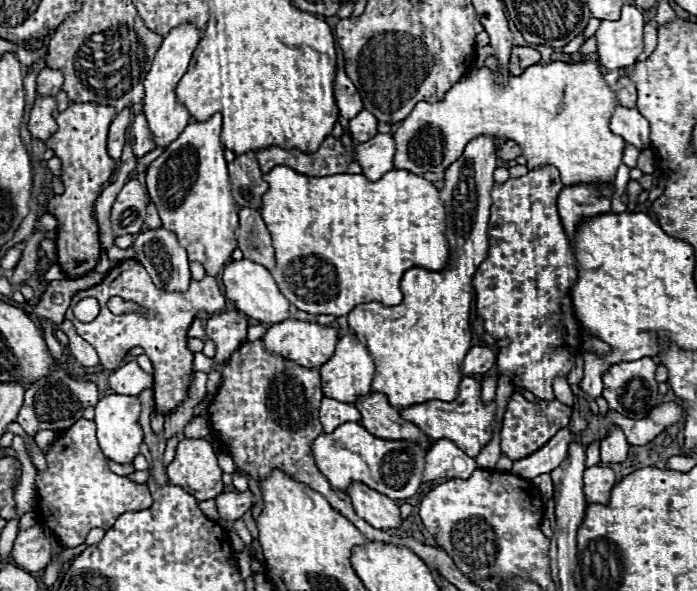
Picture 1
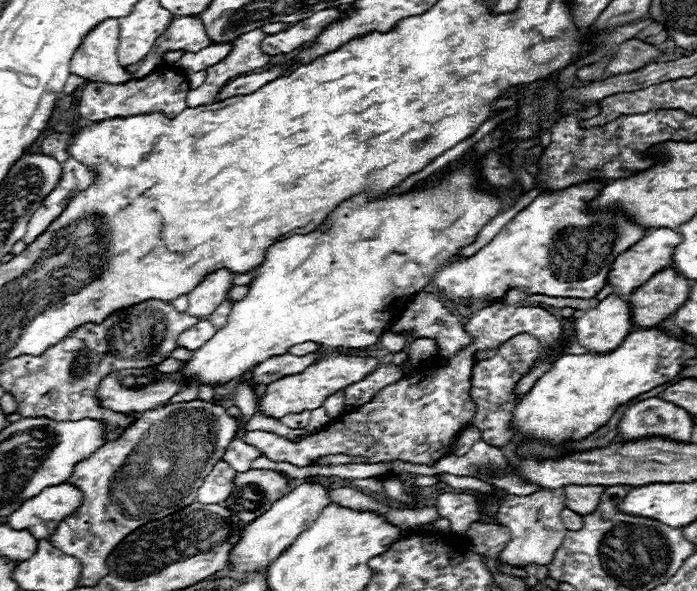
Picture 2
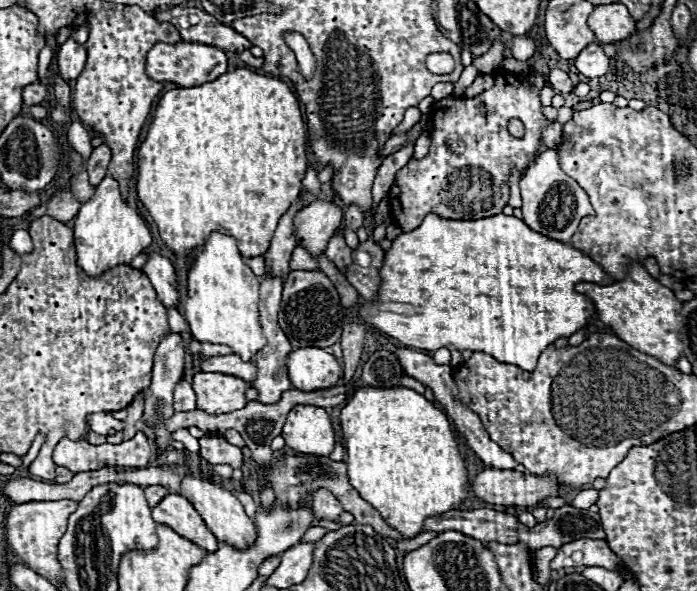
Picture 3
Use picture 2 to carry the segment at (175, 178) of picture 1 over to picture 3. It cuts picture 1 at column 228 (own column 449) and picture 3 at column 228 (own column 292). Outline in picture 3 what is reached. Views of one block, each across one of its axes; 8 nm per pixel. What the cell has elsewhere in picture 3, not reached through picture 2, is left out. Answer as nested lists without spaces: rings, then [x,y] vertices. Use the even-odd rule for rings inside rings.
[[[212,232],[202,248],[188,270],[188,296],[180,310],[198,342],[232,346],[234,354],[250,362],[266,346],[258,320],[258,276],[244,264],[232,236]]]

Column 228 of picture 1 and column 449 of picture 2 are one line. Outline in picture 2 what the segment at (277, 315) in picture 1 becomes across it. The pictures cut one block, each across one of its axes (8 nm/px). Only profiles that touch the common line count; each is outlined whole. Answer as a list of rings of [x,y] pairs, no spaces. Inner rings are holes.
[[[592,180],[560,192],[544,192],[520,210],[502,232],[474,256],[442,266],[432,286],[450,302],[500,300],[510,288],[554,298],[594,298],[608,278],[616,256],[646,232],[622,214],[588,214],[586,206],[610,180]],[[546,272],[552,276],[546,278]]]

